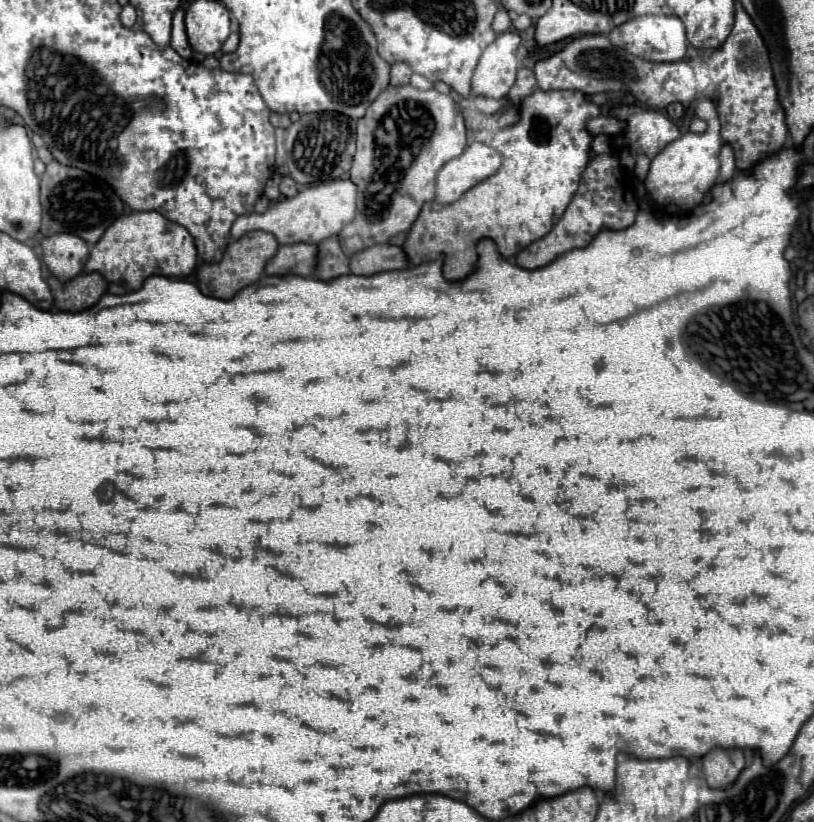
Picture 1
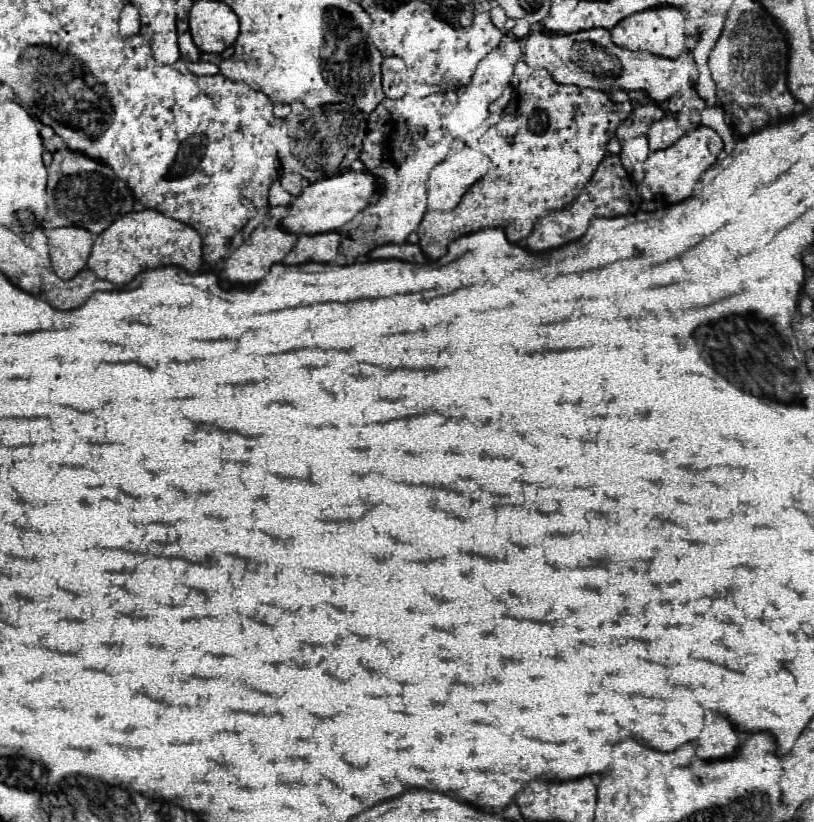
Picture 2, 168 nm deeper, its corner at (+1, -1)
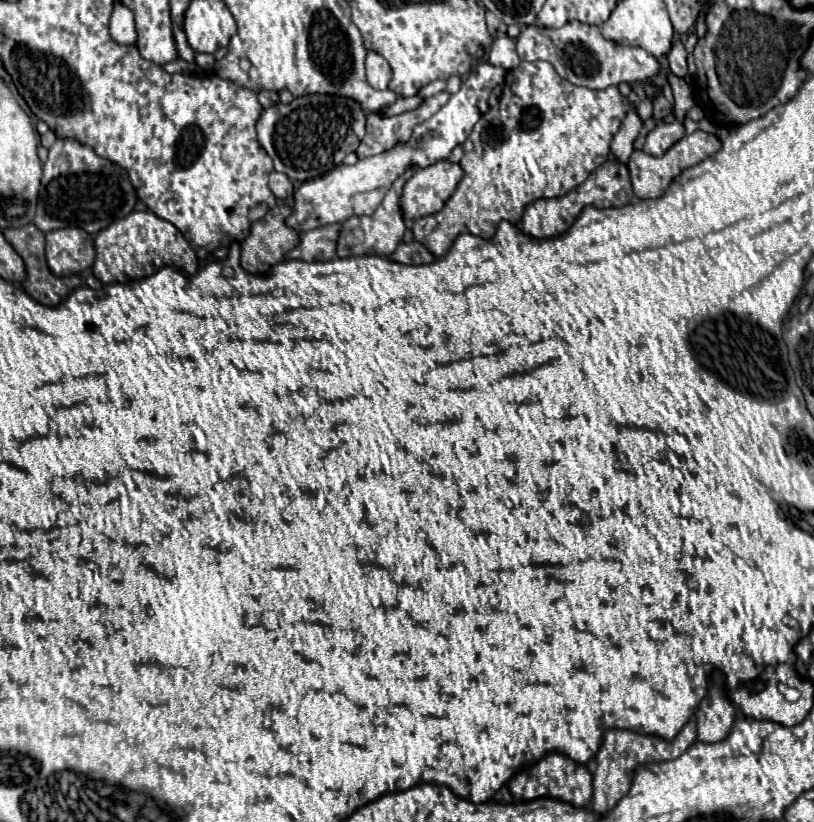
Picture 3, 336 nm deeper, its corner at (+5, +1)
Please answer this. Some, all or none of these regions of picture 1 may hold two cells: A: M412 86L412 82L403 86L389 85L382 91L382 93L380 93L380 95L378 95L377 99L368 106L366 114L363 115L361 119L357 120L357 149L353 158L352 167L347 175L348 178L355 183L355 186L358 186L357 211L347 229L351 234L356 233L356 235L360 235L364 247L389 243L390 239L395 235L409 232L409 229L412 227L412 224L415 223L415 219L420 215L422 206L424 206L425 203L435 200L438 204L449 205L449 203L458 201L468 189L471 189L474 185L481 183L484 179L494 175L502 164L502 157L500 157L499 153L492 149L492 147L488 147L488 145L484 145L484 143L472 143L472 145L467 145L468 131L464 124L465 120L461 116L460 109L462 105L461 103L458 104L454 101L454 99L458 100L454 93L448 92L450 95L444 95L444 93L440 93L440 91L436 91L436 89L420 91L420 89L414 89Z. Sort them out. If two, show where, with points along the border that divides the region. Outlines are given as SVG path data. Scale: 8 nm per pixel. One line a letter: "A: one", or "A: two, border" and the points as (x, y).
A: two, border (467, 145), (460, 154), (450, 158), (437, 171), (435, 175), (435, 199)

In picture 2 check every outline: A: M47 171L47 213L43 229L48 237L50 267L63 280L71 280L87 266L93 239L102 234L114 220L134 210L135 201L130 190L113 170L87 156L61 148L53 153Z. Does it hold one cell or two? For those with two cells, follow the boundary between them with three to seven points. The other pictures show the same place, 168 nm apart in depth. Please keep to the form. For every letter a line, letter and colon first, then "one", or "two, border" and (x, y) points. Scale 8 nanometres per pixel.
A: two, border (45, 230), (74, 225), (82, 227), (93, 237)

